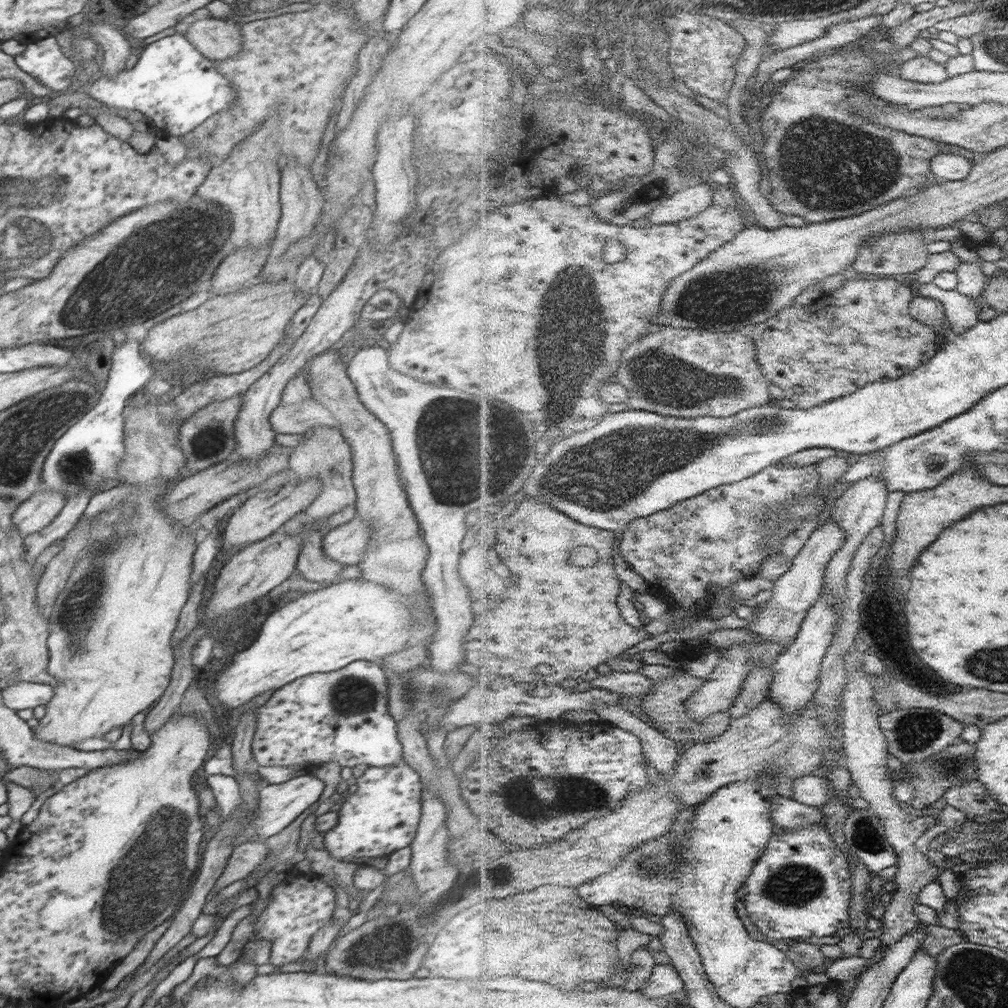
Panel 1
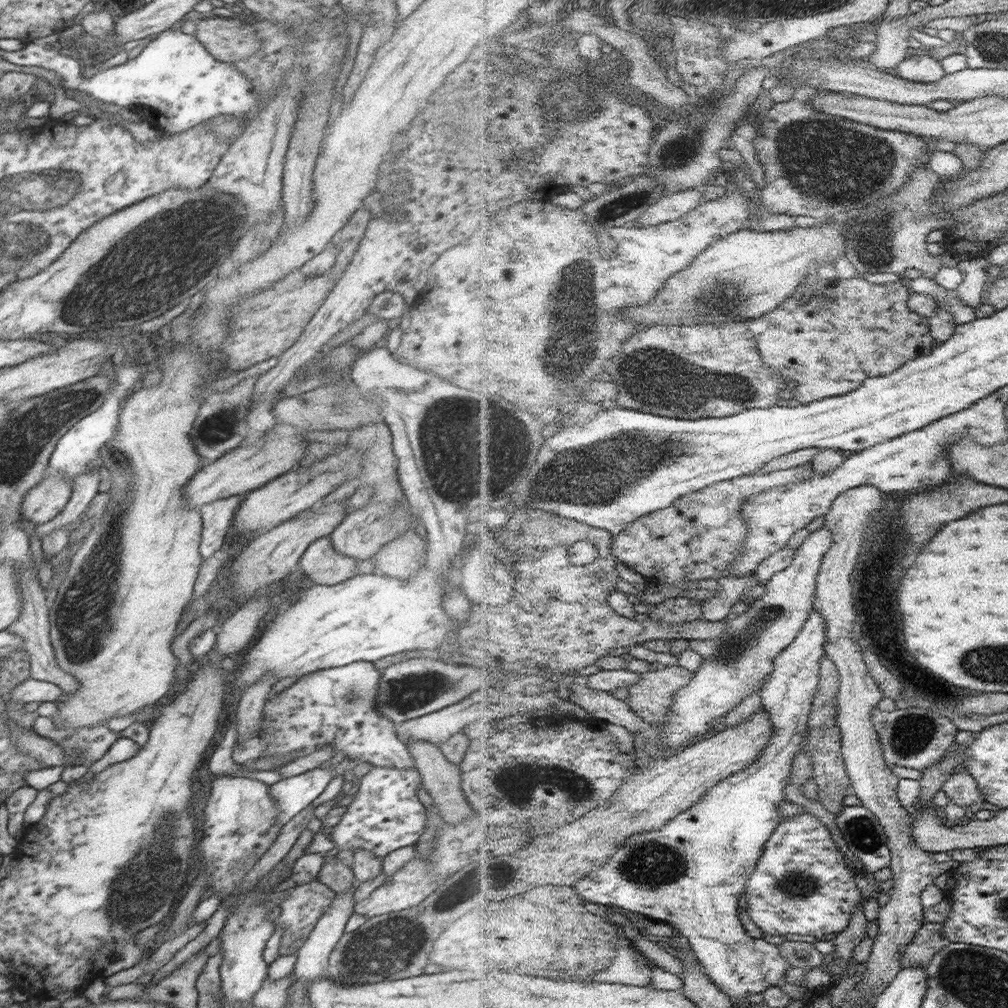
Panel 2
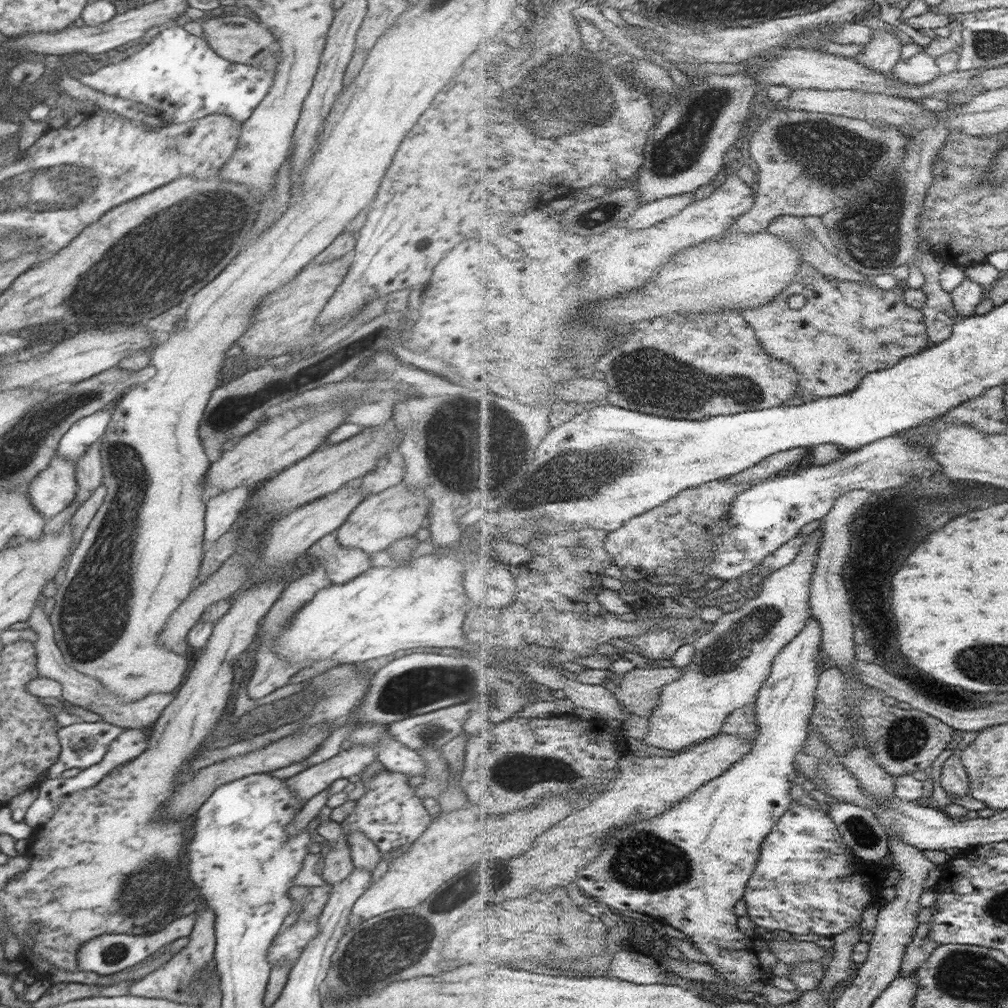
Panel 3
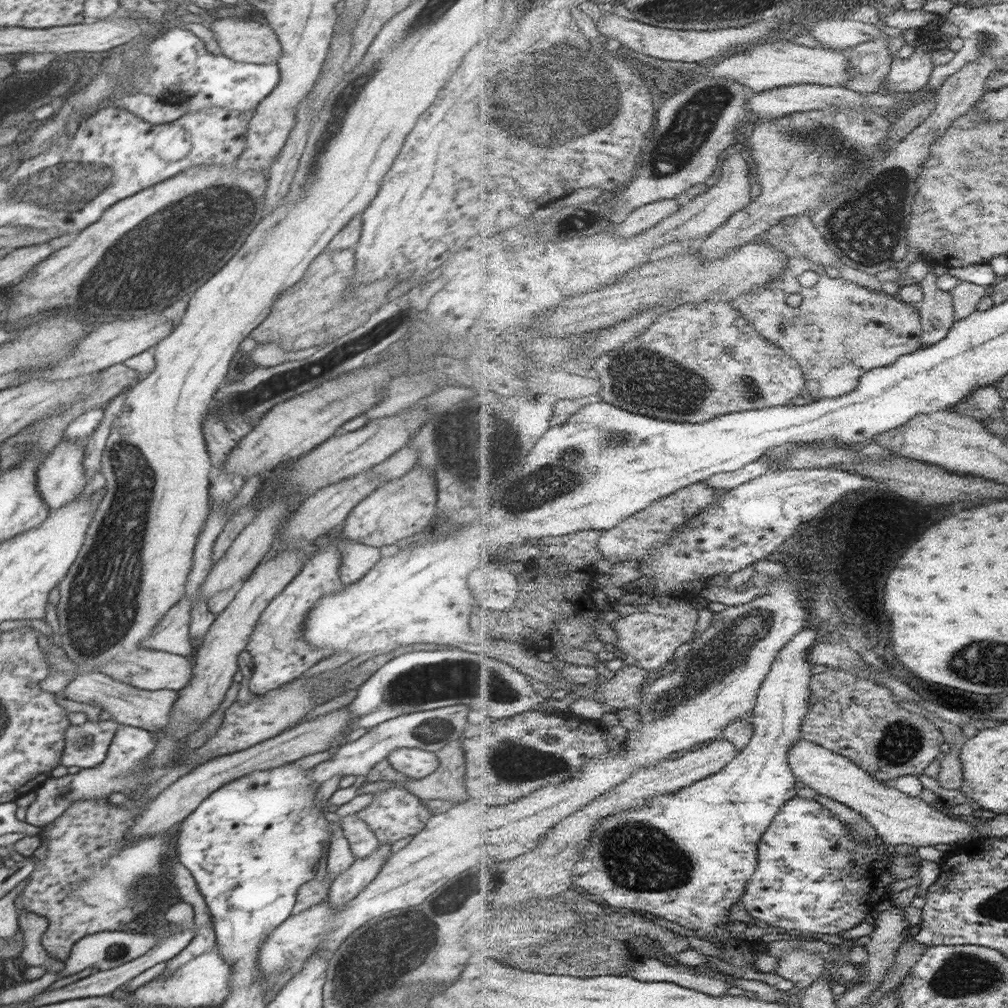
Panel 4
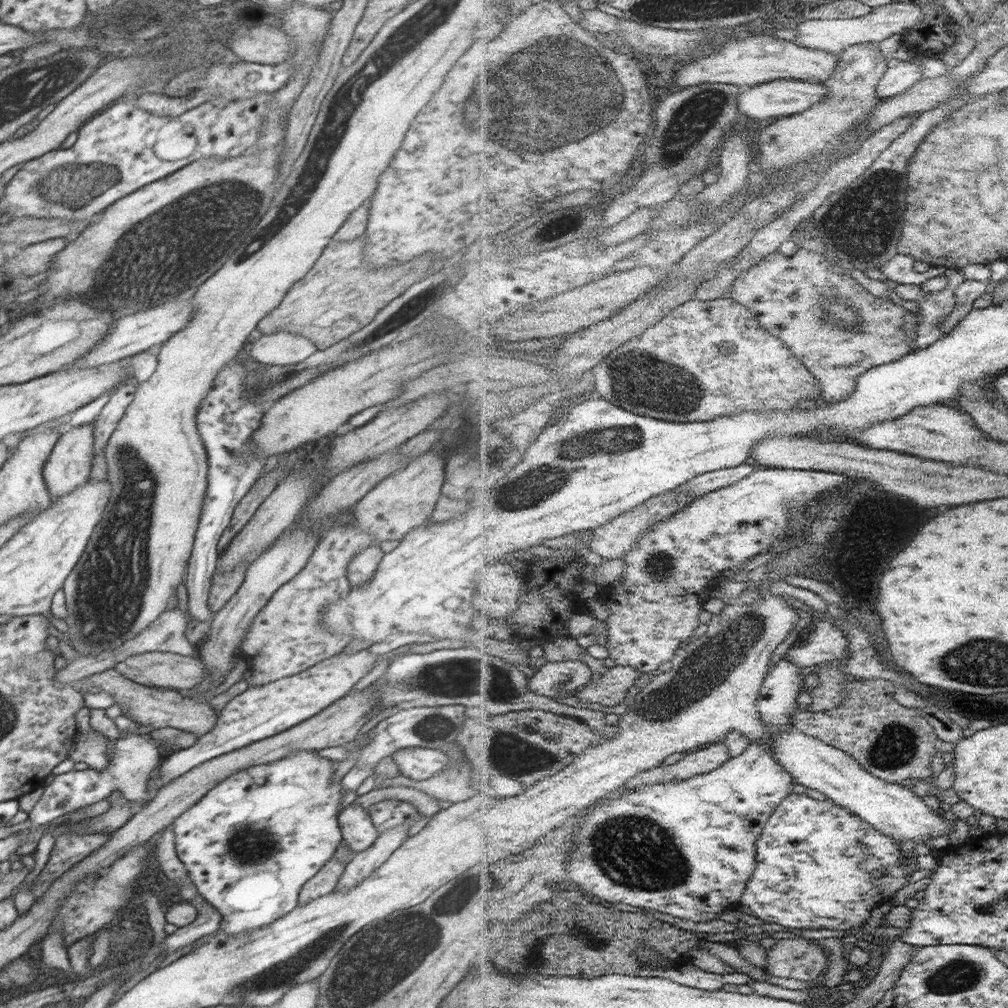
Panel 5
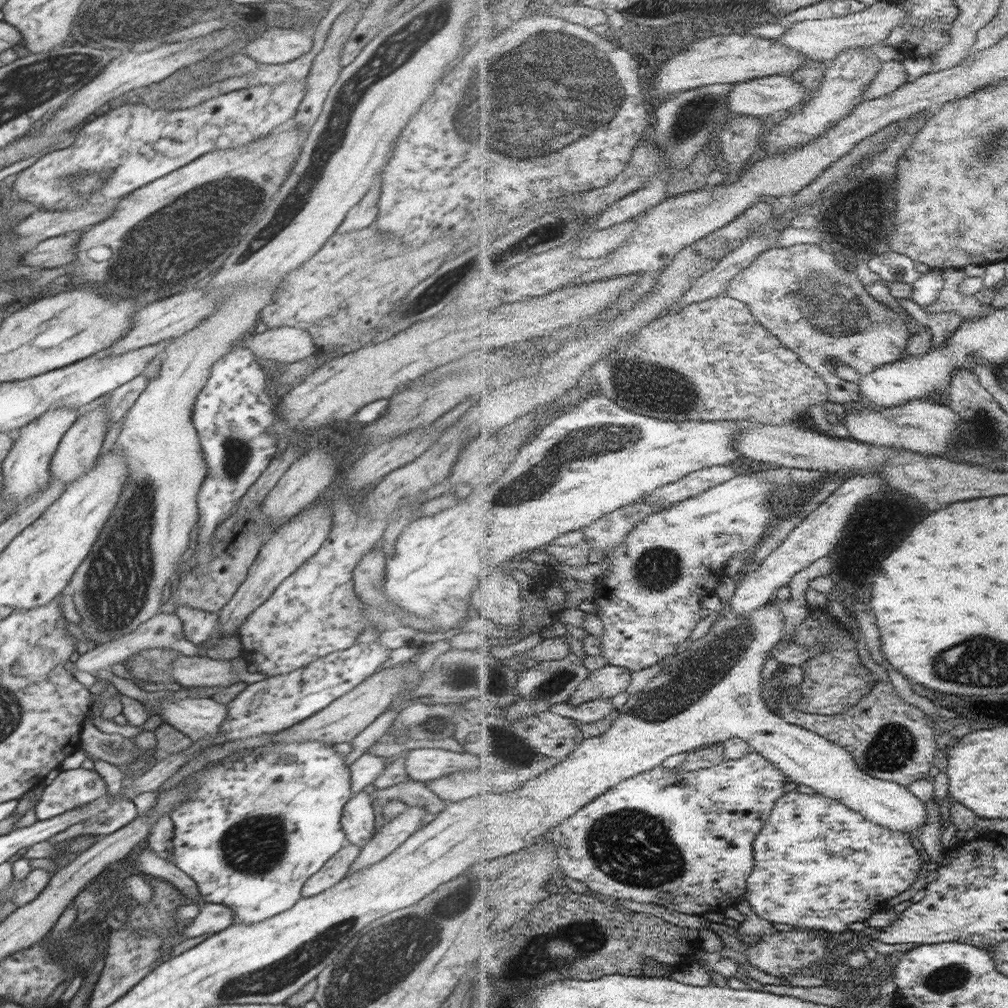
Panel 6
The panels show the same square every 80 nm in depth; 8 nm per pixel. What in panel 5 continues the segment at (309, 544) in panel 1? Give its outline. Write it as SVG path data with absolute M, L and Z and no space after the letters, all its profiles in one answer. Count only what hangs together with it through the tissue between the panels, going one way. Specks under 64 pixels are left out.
M376 543L364 547L360 554L356 554L348 564L348 580L352 586L363 587L376 574L384 556L385 553Z

